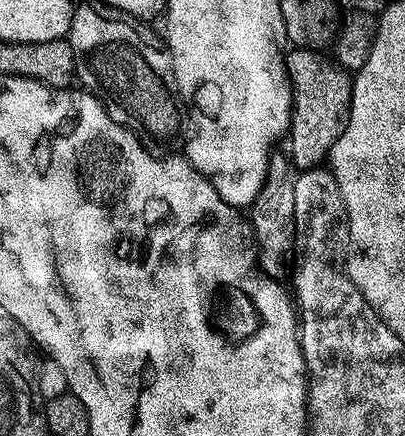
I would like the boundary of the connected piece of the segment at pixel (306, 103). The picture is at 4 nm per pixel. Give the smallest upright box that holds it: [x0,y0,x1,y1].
[284,47,353,170]

